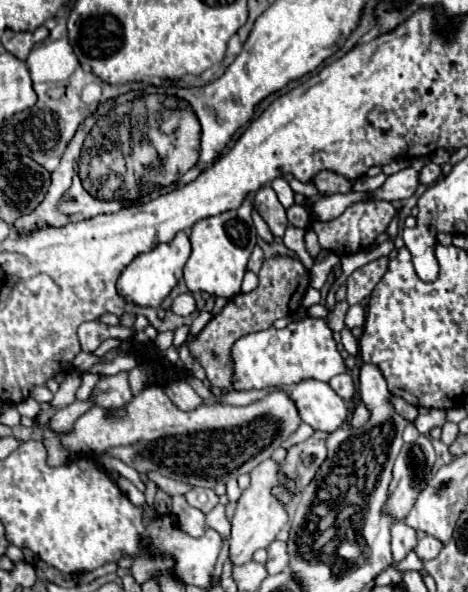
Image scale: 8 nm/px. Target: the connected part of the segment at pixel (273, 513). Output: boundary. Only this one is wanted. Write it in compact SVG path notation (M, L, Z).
M272 459L262 461L256 469L252 469L250 477L252 477L252 483L246 491L242 491L236 513L230 521L232 533L230 533L230 555L228 557L232 565L246 565L252 559L254 551L258 551L260 547L268 547L276 539L282 525L286 525L288 521L286 507L276 503L276 499L270 495L270 489L280 481L280 477L276 475L276 463Z

